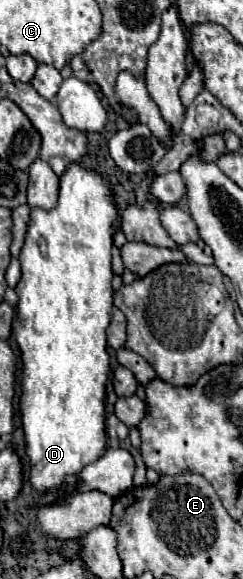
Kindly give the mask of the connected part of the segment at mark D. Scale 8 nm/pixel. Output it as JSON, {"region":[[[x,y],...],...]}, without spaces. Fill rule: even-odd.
{"region":[[[70,163],[64,175],[60,177],[60,191],[58,191],[58,203],[54,209],[44,211],[44,209],[32,209],[30,213],[30,225],[24,237],[24,247],[20,251],[20,265],[22,265],[22,279],[16,285],[18,293],[18,317],[24,321],[24,329],[32,329],[30,337],[16,337],[18,347],[22,351],[22,363],[24,363],[24,375],[22,375],[22,399],[20,399],[20,411],[22,411],[22,427],[24,427],[24,437],[26,437],[26,453],[30,459],[30,481],[34,489],[40,493],[46,493],[48,489],[58,489],[62,481],[66,481],[70,487],[76,481],[78,471],[96,461],[104,453],[104,443],[106,443],[106,433],[104,433],[104,387],[108,381],[108,371],[110,371],[110,361],[106,353],[106,327],[110,323],[110,309],[112,309],[112,247],[114,247],[114,221],[118,219],[118,209],[114,203],[114,191],[106,177],[98,171],[86,171],[80,163]],[[40,237],[44,237],[46,245],[40,245]]]}

